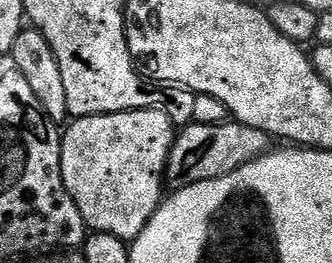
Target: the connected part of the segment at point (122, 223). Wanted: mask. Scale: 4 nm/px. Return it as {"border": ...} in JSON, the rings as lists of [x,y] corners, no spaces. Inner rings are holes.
{"border":[[[153,108],[81,116],[63,129],[60,142],[62,178],[70,198],[74,198],[74,206],[78,206],[85,225],[92,232],[114,234],[114,238],[122,238],[125,242],[131,242],[138,234],[142,234],[146,222],[150,222],[153,214],[160,209],[160,201],[165,195],[164,171],[177,135],[172,119],[162,114],[162,110]]]}

